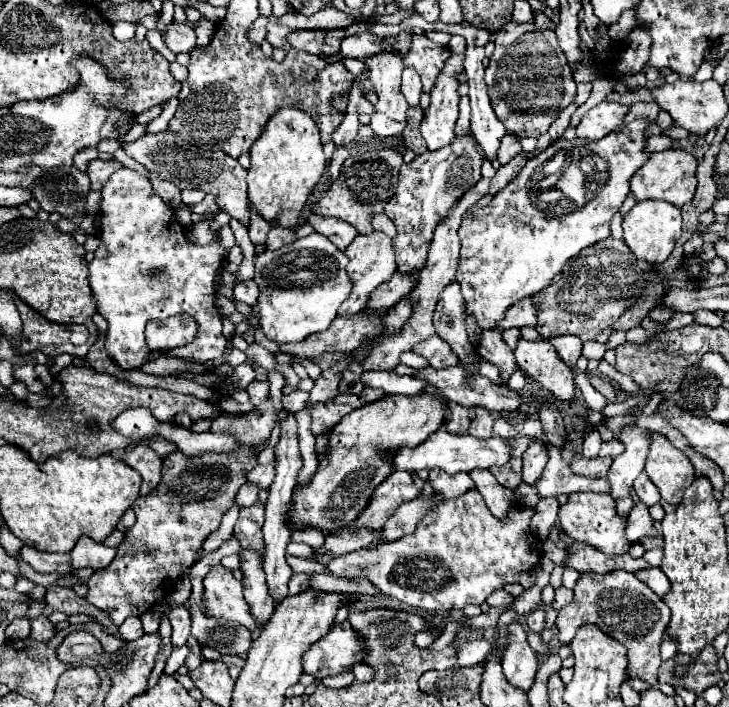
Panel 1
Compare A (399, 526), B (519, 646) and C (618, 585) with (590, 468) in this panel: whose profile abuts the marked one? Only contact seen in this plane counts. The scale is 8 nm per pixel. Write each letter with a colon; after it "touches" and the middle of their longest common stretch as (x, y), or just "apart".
A: apart
B: apart
C: apart

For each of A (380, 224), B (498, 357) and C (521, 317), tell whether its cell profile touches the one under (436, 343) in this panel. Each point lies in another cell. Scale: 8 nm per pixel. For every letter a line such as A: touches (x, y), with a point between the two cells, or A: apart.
A: apart
B: apart
C: apart

